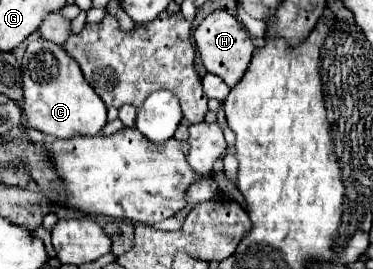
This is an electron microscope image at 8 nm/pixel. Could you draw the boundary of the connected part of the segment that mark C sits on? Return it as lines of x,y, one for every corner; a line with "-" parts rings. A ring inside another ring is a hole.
35,39
27,45
23,57
23,91
25,101
21,109
27,127
39,129
47,135
59,139
71,139
75,135
97,135
107,123
105,103
85,81
77,61
73,61
57,43

